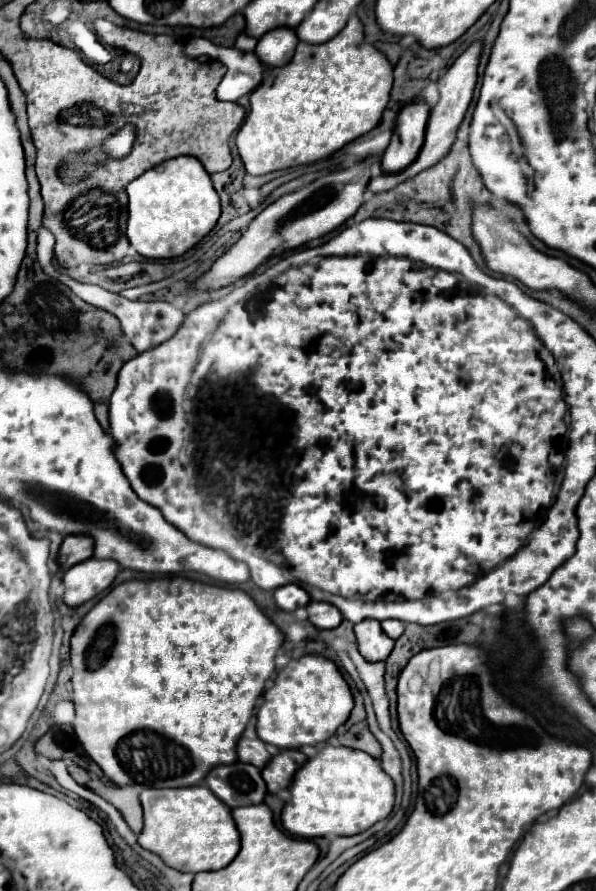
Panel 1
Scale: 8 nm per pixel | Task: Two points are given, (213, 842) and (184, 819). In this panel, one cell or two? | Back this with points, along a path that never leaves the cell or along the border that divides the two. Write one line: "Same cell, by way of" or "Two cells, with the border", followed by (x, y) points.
Same cell, by way of (195, 836)

